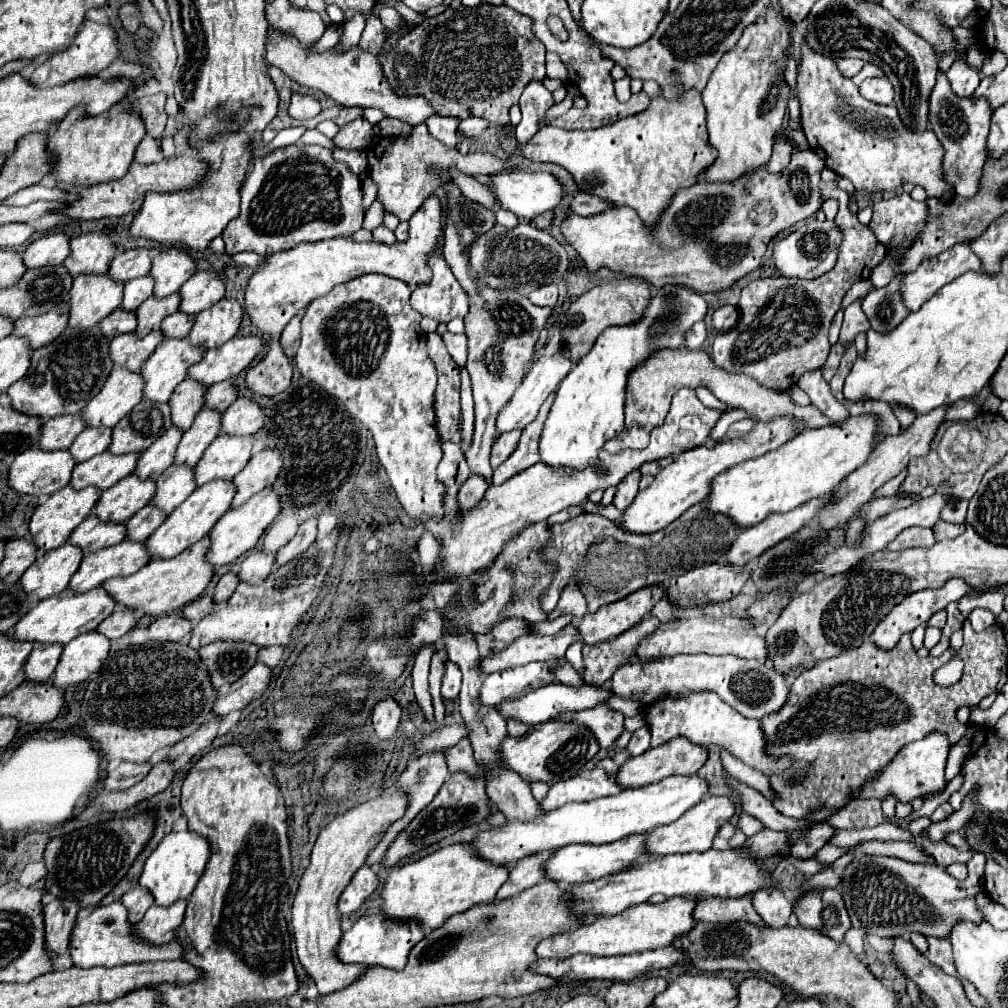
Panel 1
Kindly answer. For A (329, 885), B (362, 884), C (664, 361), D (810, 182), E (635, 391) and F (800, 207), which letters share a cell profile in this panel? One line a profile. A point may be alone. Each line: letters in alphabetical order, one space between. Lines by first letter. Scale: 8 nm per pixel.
A
B
C E
D F

